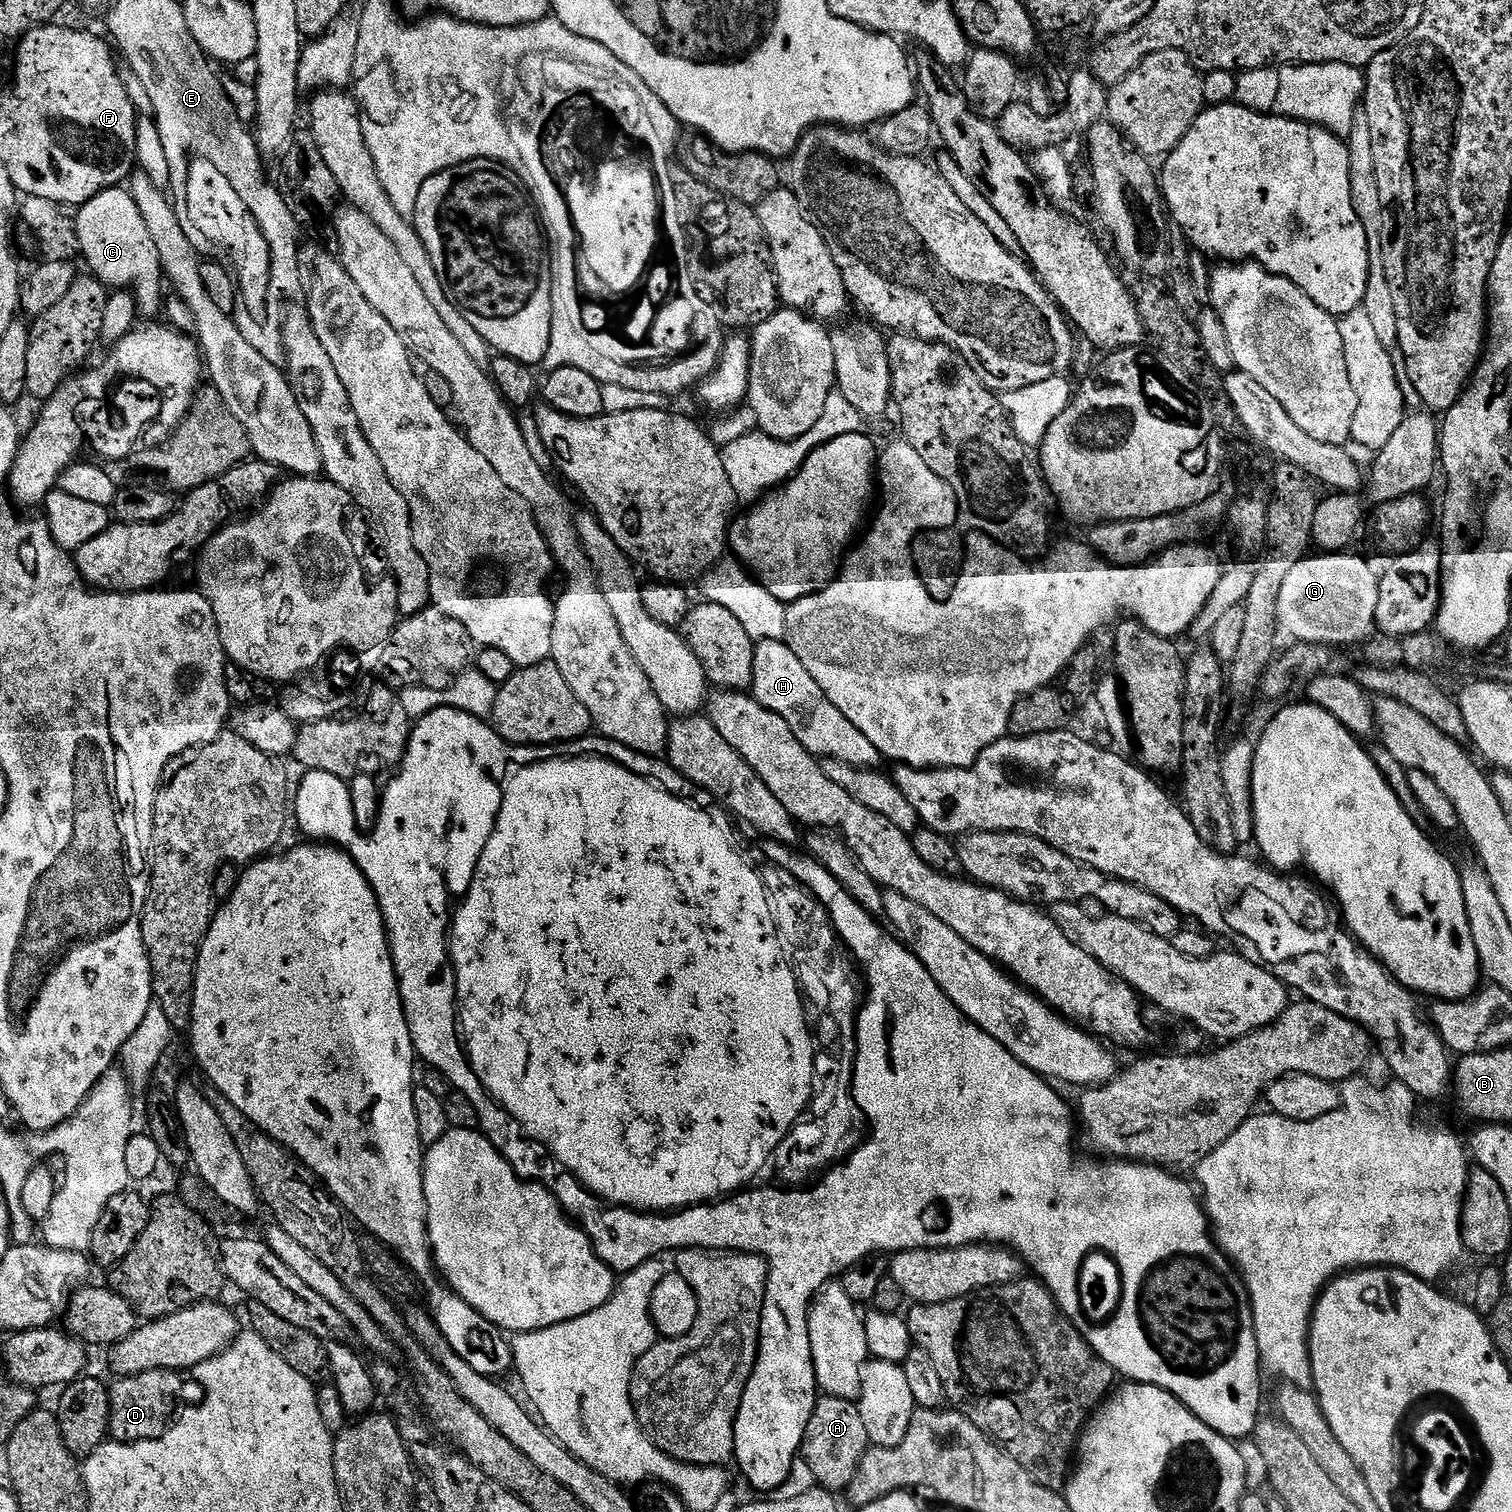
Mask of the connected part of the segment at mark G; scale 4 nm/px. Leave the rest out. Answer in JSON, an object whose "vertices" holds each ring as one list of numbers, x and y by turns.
{"vertices":[[1350,553,1312,554,1289,571,1278,594,1278,618,1279,627,1283,631,1285,628,1293,641,1329,646,1359,645,1376,628,1379,571,1366,559]]}

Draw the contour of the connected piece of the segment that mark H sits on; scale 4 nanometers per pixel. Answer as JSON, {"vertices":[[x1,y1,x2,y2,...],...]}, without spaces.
{"vertices":[[762,640,756,644,754,678,750,695,759,704,766,706,766,710,774,710,774,714,778,714,778,718,790,722,790,730,794,730,794,738,798,738,798,742,802,742,802,746,806,746,806,750,811,756,837,760,855,768,876,770,881,767,882,757,874,746,874,742,870,742,870,738,866,738,866,734,862,734,862,730,858,730,858,726,854,726,854,722,850,722,850,718,846,718,846,714,842,714,842,710,838,710,838,706,834,706,830,702,830,698,826,698,822,686,818,686,818,682,814,682,810,670,806,670,806,666,802,666,802,662,798,662,798,654,794,654,794,650,790,650,790,646,784,640]]}

